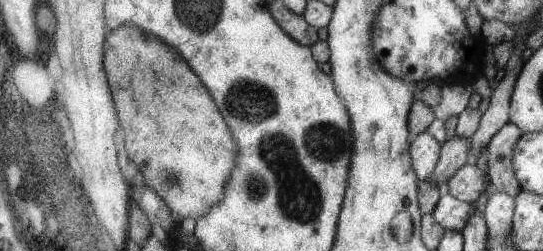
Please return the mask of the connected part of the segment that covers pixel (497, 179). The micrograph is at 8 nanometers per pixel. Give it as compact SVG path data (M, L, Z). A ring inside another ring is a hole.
M509 122L492 138L486 147L488 178L492 191L507 192L512 197L521 191L513 171L513 154L523 132Z

